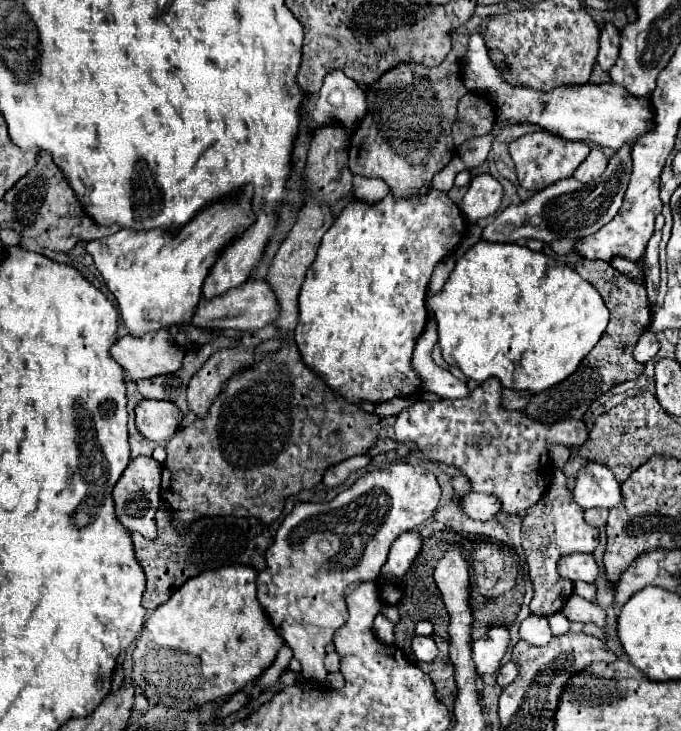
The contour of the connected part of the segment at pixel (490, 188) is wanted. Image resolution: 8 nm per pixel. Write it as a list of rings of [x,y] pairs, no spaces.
[[[479,174],[471,180],[469,190],[461,202],[461,212],[469,224],[495,214],[501,206],[503,186],[491,174]]]

